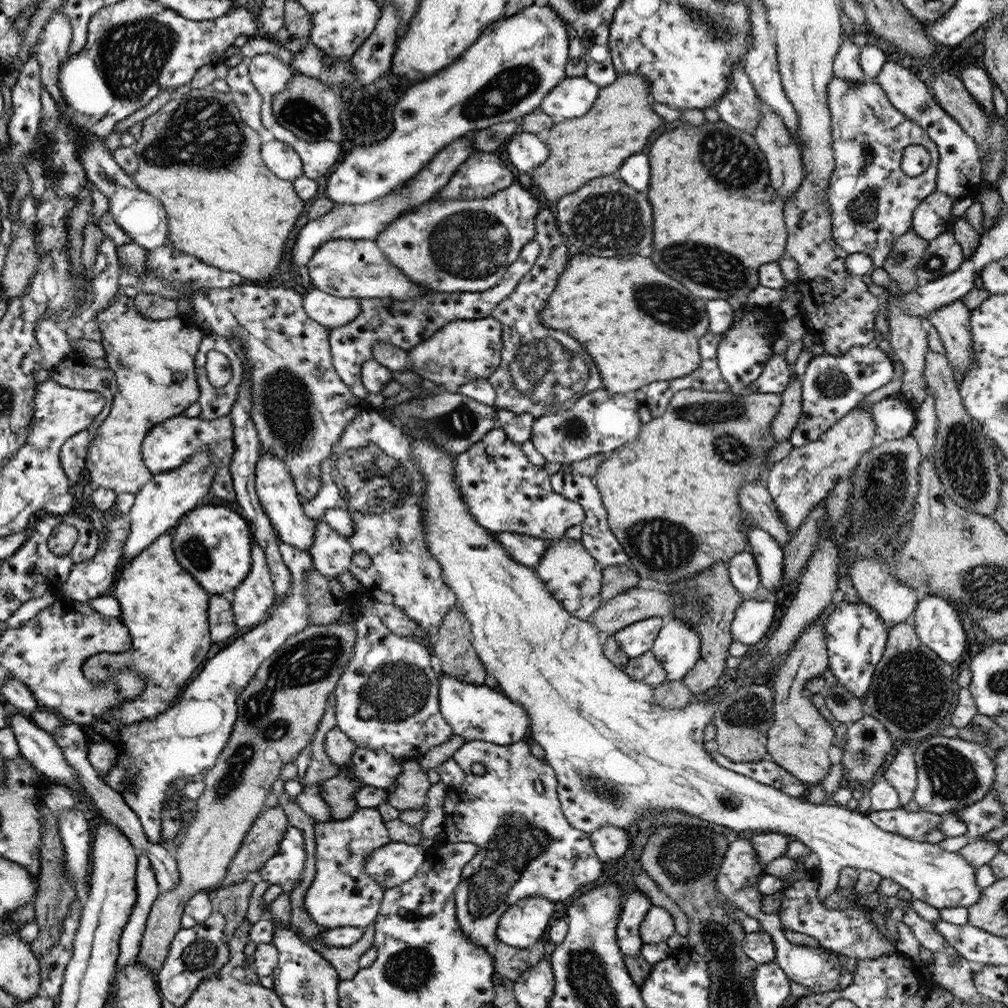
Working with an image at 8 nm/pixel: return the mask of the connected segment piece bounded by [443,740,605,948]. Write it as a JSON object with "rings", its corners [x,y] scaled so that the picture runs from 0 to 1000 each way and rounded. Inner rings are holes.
{"rings":[[[466,734],[462,735],[449,750],[450,755],[456,759],[456,762],[462,767],[462,772],[457,779],[453,781],[445,782],[445,788],[440,796],[440,804],[443,806],[439,810],[439,824],[442,826],[441,831],[445,832],[445,835],[466,835],[467,837],[472,837],[474,839],[474,844],[471,851],[468,851],[467,855],[464,855],[462,859],[459,859],[458,863],[458,873],[454,877],[451,894],[452,894],[452,906],[454,911],[454,916],[458,926],[462,926],[470,936],[474,938],[480,938],[480,939],[488,940],[490,936],[493,934],[493,929],[491,927],[492,922],[498,907],[502,903],[510,898],[510,895],[520,892],[522,890],[529,890],[530,888],[538,888],[538,890],[544,890],[546,894],[550,894],[551,897],[554,895],[559,895],[563,893],[566,895],[576,885],[579,885],[582,881],[585,881],[589,877],[595,875],[595,873],[600,871],[600,865],[598,863],[598,857],[591,850],[590,844],[588,843],[585,829],[583,826],[570,822],[563,813],[559,809],[558,801],[554,792],[553,780],[554,775],[552,775],[552,769],[550,768],[550,763],[548,759],[544,757],[544,754],[534,753],[532,750],[528,749],[526,745],[525,735],[511,736],[505,739],[493,739],[489,736],[480,736],[476,734]],[[470,757],[480,757],[482,759],[482,766],[476,769],[472,769],[467,765],[468,759]]]}

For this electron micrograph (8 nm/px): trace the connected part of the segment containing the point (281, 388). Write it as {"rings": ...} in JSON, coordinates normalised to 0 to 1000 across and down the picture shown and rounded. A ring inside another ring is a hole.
{"rings":[[[236,283],[232,286],[212,286],[204,288],[204,290],[192,290],[187,292],[190,305],[200,313],[203,320],[208,322],[210,329],[218,333],[230,335],[236,339],[240,339],[244,355],[244,362],[247,371],[250,372],[250,379],[247,383],[248,392],[251,395],[251,406],[248,409],[251,421],[257,436],[259,447],[274,450],[276,454],[283,458],[291,472],[296,483],[296,490],[299,490],[302,496],[312,495],[319,484],[318,460],[325,454],[329,454],[331,442],[334,441],[338,435],[342,432],[342,428],[355,412],[370,407],[370,404],[363,399],[362,395],[356,395],[347,388],[346,382],[337,375],[337,370],[330,363],[329,341],[326,339],[327,326],[316,320],[303,308],[302,298],[303,293],[298,293],[295,289],[289,286],[289,283],[279,285],[259,285],[258,283]]]}

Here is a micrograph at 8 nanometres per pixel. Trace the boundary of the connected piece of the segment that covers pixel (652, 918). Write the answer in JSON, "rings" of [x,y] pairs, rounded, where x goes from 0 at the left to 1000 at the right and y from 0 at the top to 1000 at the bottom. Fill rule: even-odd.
{"rings":[[[648,899],[642,904],[634,922],[638,936],[662,935],[670,926],[667,909],[655,899]]]}

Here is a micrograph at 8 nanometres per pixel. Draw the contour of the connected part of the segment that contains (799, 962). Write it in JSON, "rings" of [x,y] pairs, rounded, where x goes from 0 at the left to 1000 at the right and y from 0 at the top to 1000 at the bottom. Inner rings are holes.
{"rings":[[[757,906],[751,913],[755,923],[766,929],[770,948],[769,953],[780,965],[780,969],[784,973],[800,978],[808,987],[827,983],[827,980],[833,974],[832,971],[836,963],[830,945],[815,939],[815,938],[806,939],[784,936],[777,928],[778,920],[770,906]]]}

